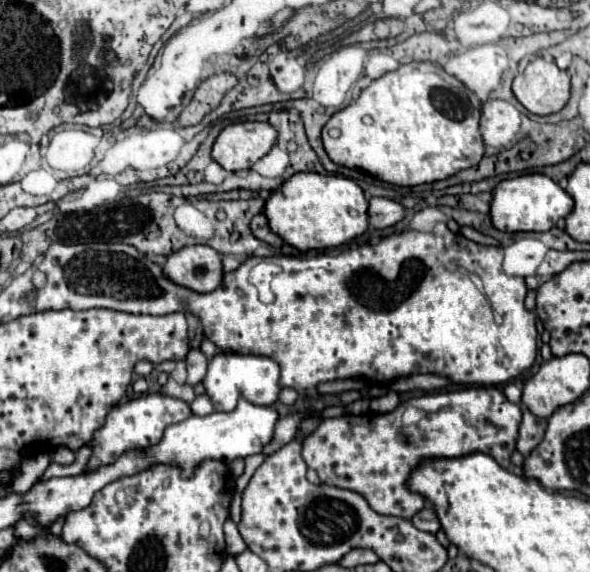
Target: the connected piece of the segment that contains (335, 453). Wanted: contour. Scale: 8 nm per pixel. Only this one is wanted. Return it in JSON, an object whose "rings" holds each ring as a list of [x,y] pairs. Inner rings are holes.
{"rings":[[[466,387],[450,393],[436,393],[436,395],[422,395],[408,401],[402,401],[394,411],[382,415],[342,415],[336,419],[322,419],[312,433],[302,433],[298,429],[296,441],[302,445],[302,457],[310,469],[314,469],[322,483],[356,491],[368,499],[374,511],[382,515],[400,515],[404,519],[412,519],[416,511],[424,507],[424,497],[412,493],[406,487],[406,479],[418,461],[428,457],[464,457],[474,451],[482,451],[492,455],[502,467],[510,467],[510,455],[516,449],[518,439],[518,425],[522,421],[522,411],[518,405],[510,403],[502,391],[496,387]],[[406,407],[418,407],[424,411],[424,417],[414,425],[402,425],[402,413]]]}

